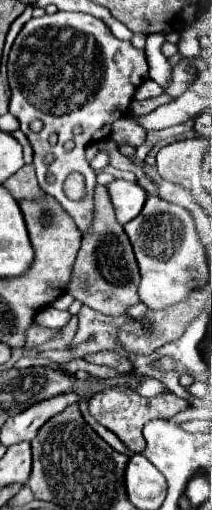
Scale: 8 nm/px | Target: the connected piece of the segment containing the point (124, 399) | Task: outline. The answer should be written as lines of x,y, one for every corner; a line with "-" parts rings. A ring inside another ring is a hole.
107,387
101,393
95,393
89,401
89,411
91,415
105,425
109,431
113,431
133,453
141,453
145,449
145,439
143,439
143,425
151,419
171,419
179,411
187,409
189,403
185,399
179,399
171,391
165,391
157,397
141,397
139,393
131,391
129,387

